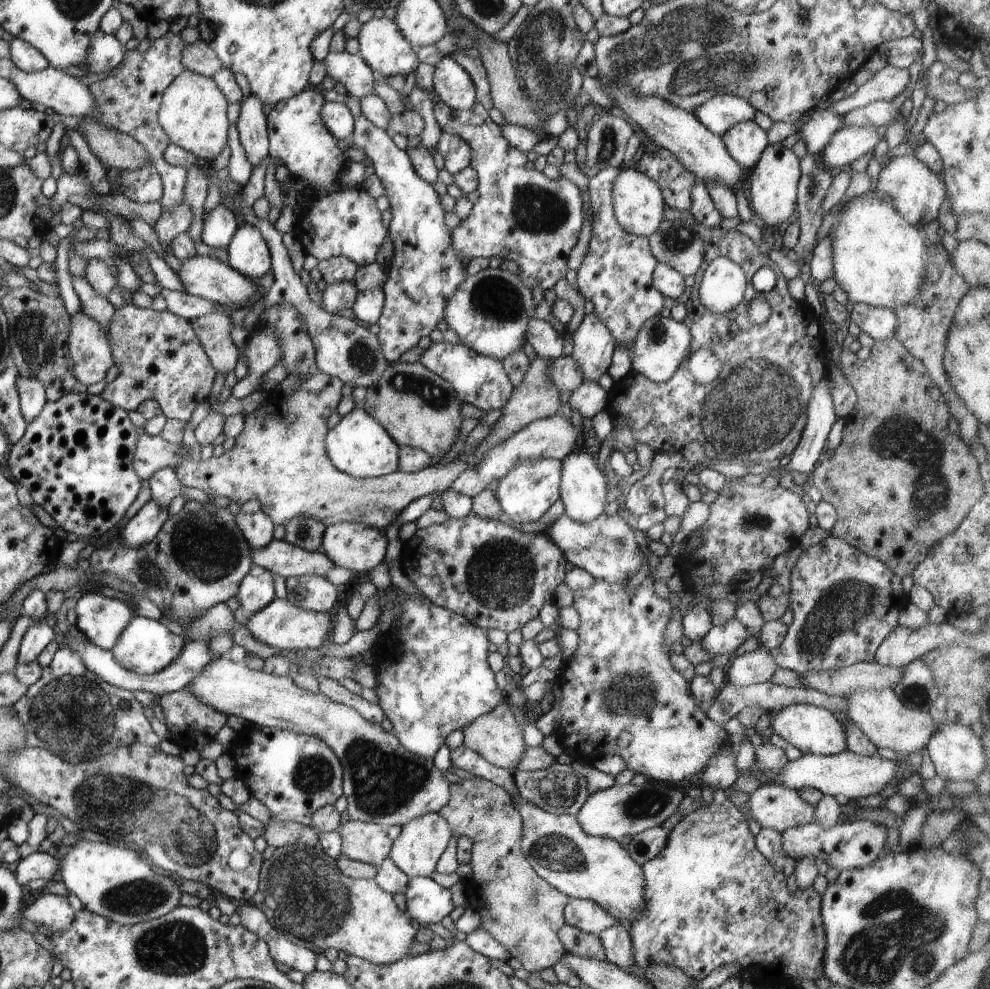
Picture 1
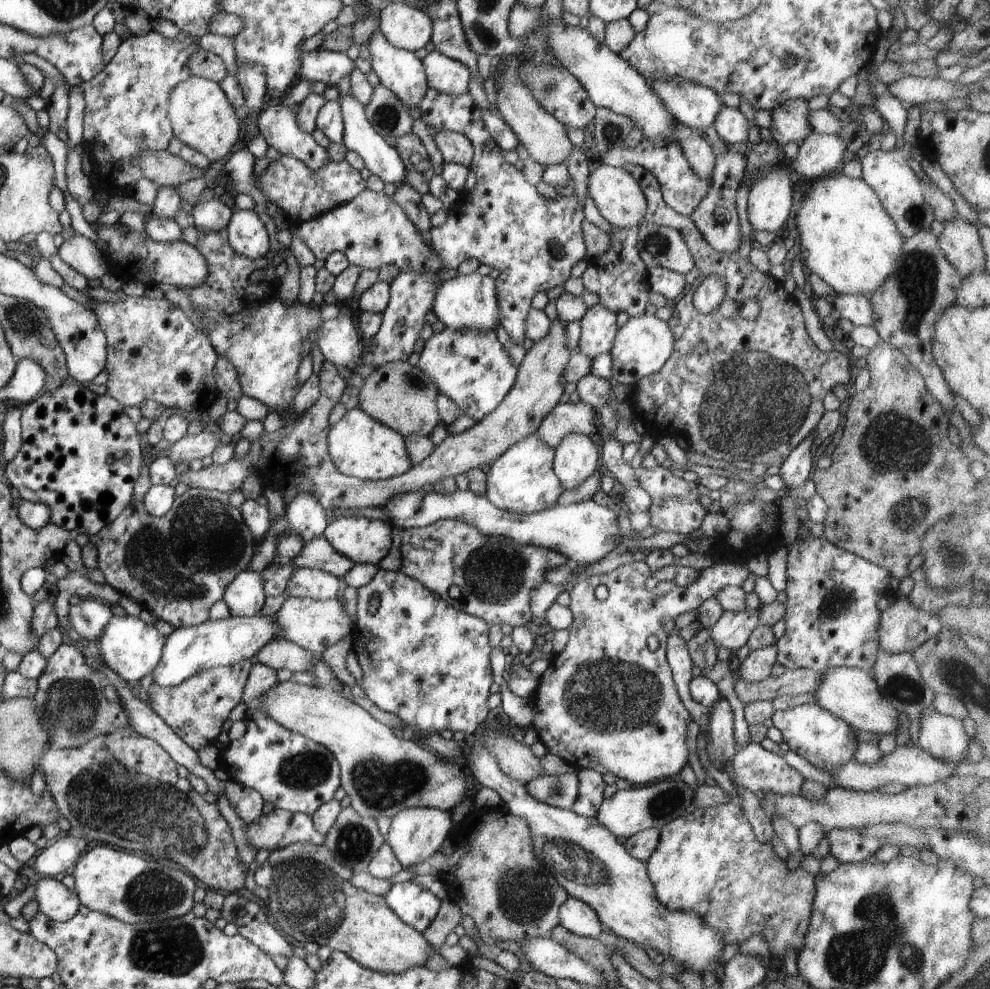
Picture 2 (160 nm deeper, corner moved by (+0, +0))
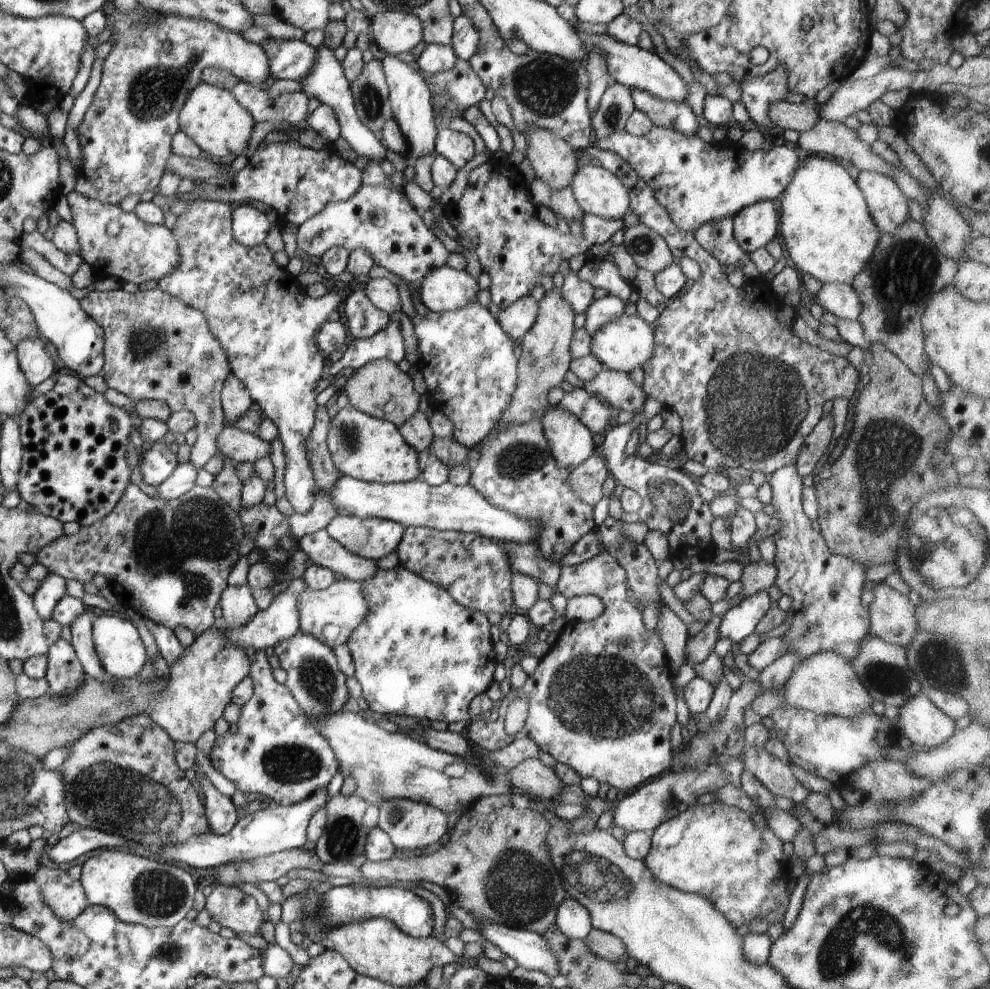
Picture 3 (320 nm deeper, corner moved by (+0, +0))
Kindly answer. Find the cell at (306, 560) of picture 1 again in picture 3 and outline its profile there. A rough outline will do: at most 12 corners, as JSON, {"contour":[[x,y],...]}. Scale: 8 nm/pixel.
{"contour":[[326,529],[299,538],[313,563],[365,581],[377,561],[352,554]]}

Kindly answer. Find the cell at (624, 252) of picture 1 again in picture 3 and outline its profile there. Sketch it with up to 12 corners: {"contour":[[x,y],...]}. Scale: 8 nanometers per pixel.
{"contour":[[588,258],[577,275],[628,304],[632,282],[617,266]]}

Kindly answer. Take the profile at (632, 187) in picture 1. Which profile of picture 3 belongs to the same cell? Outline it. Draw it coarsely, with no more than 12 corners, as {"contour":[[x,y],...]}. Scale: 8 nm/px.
{"contour":[[595,162],[568,187],[585,216],[630,210],[627,187]]}

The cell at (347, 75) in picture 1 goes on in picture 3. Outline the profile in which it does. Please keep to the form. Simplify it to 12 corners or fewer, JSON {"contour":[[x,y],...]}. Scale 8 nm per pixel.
{"contour":[[294,39],[260,45],[275,80],[300,80],[316,49]]}

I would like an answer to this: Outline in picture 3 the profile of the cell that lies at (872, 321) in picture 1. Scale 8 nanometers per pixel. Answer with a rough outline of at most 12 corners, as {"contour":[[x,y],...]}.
{"contour":[[823,284],[816,301],[838,319],[856,320],[859,296],[849,284]]}

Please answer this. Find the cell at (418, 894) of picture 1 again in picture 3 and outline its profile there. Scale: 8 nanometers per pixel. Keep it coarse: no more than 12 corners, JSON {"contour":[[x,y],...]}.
{"contour":[[337,886],[308,914],[296,893],[281,920],[313,943],[343,924],[391,920],[428,938],[430,903],[395,887]]}

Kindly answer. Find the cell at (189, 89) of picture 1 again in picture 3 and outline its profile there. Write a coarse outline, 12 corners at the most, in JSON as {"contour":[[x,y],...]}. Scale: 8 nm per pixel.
{"contour":[[201,82],[180,124],[209,158],[246,154],[253,114]]}

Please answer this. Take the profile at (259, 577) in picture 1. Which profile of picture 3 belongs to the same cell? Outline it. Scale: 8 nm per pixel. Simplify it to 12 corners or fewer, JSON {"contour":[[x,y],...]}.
{"contour":[[249,586],[219,600],[224,627],[239,629],[259,611]]}

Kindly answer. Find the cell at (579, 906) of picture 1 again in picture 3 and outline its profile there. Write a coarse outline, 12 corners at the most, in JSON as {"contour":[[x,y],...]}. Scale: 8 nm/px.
{"contour":[[570,896],[554,924],[571,939],[593,927],[588,910]]}

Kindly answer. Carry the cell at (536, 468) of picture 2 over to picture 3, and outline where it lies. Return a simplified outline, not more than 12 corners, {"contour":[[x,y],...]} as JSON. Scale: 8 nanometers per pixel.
{"contour":[[540,421],[492,429],[469,485],[536,522],[542,557],[595,531]]}

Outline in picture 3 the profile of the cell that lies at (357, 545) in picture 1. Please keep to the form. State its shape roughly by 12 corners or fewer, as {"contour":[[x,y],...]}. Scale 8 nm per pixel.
{"contour":[[336,515],[325,529],[352,554],[378,561],[405,526]]}

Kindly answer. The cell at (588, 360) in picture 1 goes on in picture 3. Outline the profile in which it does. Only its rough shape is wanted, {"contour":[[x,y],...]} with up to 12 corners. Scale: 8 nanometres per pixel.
{"contour":[[606,294],[586,310],[584,328],[593,335],[625,314],[622,299]]}

